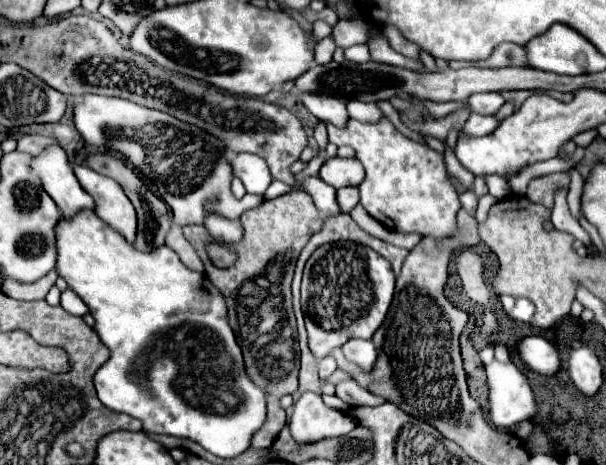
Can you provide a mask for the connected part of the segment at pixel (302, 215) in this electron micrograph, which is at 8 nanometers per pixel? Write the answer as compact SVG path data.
M297 188L279 198L263 200L263 204L259 204L257 208L243 212L241 224L245 236L233 246L237 260L229 268L217 268L209 260L207 246L211 242L211 236L205 232L203 226L183 226L183 234L187 242L197 248L197 254L205 264L205 274L211 278L215 288L219 288L227 302L229 324L243 352L247 376L267 394L265 424L263 428L259 428L259 432L255 432L255 438L251 438L253 448L267 448L285 426L285 410L279 406L281 396L293 394L297 390L299 342L291 308L291 278L295 270L295 260L299 258L299 252L307 244L307 240L315 232L319 232L319 228L323 228L323 218L315 208L311 196Z

